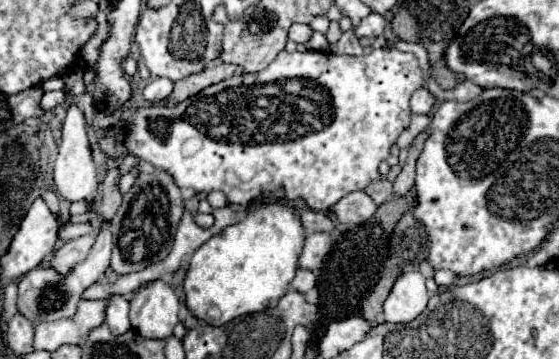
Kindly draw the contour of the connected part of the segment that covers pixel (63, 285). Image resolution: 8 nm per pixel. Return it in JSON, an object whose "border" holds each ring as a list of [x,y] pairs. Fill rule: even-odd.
{"border":[[[109,223],[101,225],[101,233],[97,235],[97,241],[93,249],[89,251],[89,257],[75,265],[69,273],[61,275],[57,269],[49,265],[39,265],[31,269],[21,281],[19,281],[19,297],[17,297],[17,307],[19,313],[25,315],[33,325],[39,325],[41,321],[59,321],[59,319],[69,319],[77,313],[77,305],[83,299],[83,291],[95,285],[107,271],[109,259],[111,259],[111,231]]]}

